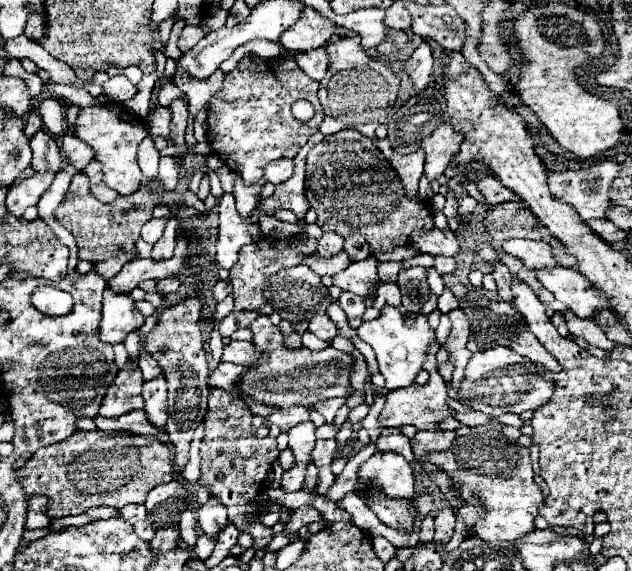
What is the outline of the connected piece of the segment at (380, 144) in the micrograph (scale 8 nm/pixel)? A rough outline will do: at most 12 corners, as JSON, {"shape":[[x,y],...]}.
{"shape":[[387,139],[375,145],[395,169],[407,197],[417,197],[425,153],[399,155]]}

